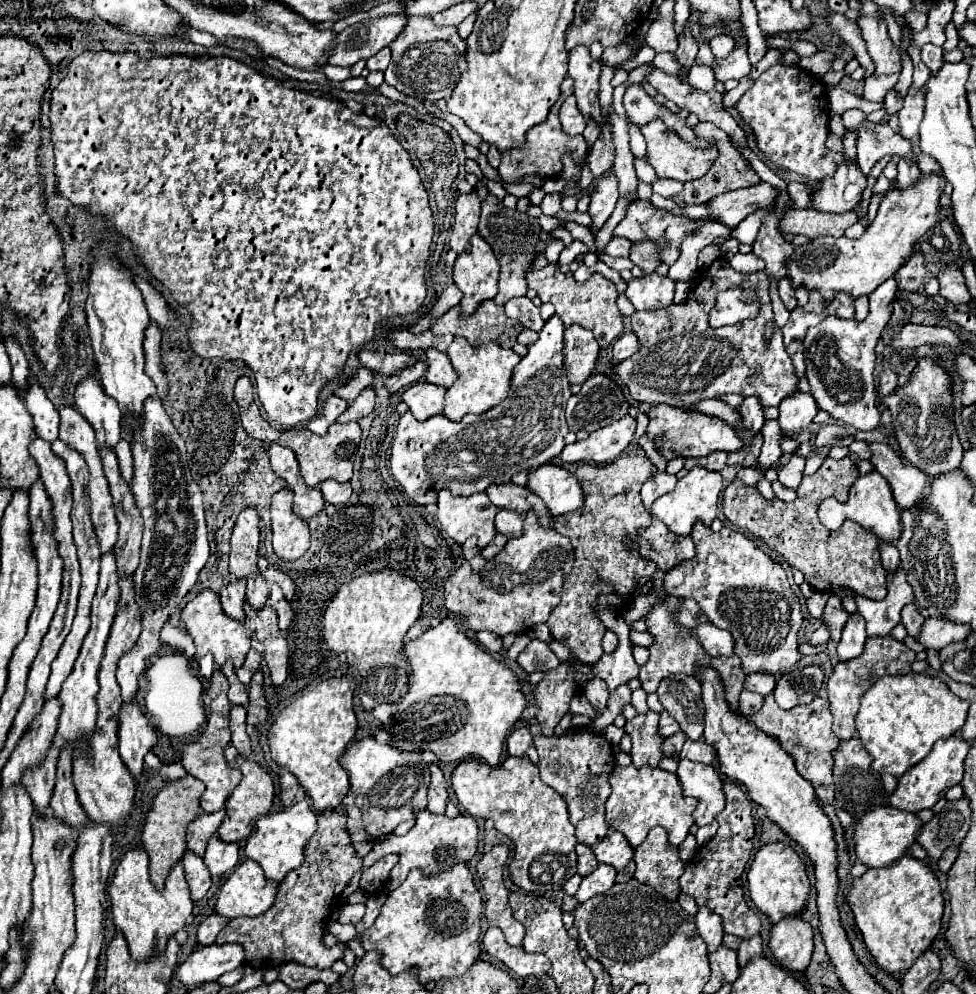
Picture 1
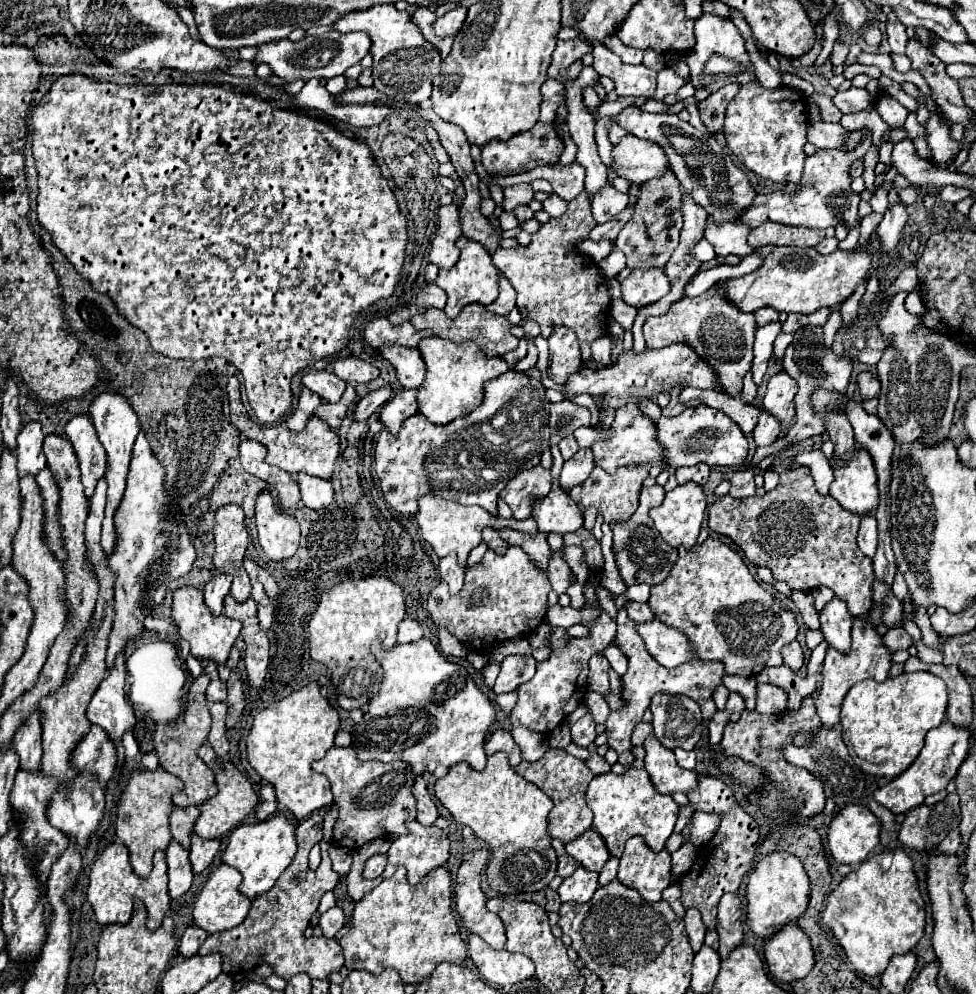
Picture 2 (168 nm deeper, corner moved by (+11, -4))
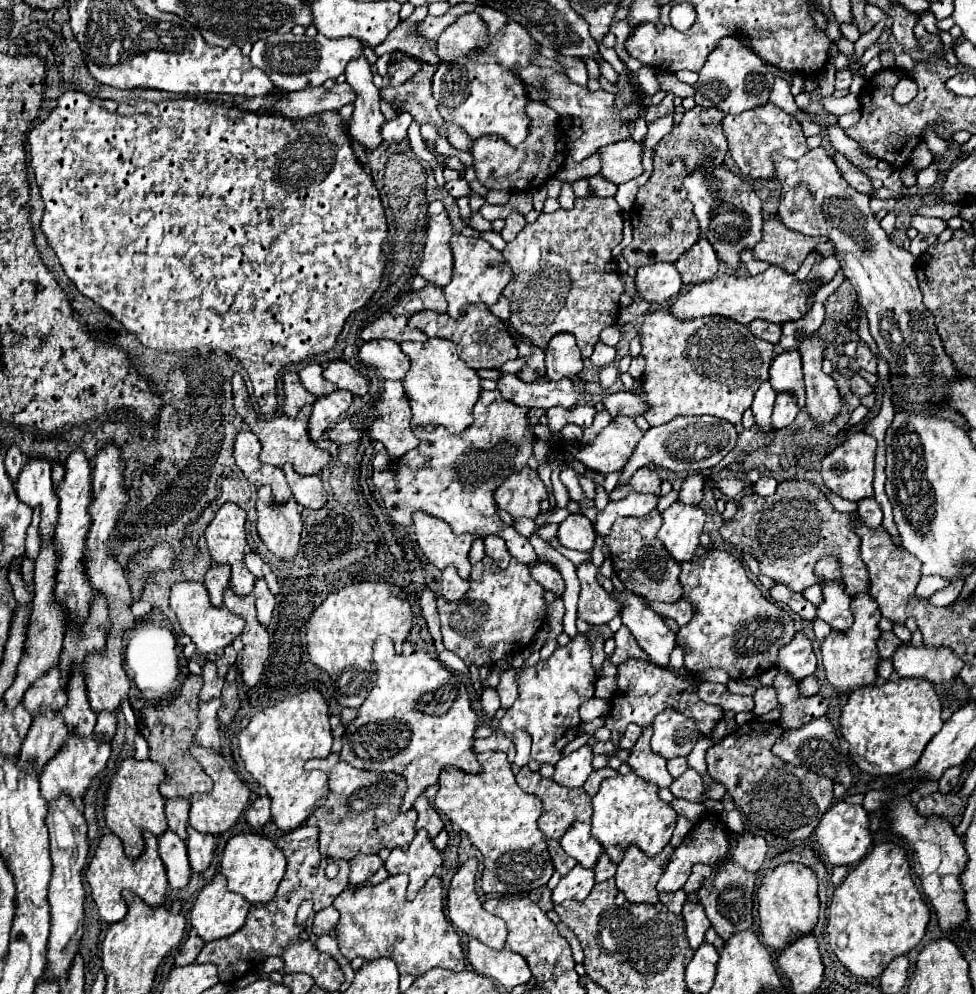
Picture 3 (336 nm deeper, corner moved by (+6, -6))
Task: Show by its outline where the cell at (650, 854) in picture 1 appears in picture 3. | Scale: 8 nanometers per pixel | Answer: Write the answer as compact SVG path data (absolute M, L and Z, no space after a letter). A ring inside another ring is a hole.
M671 845L655 857L647 857L639 847L629 847L617 867L617 889L623 891L631 903L659 903L657 881L661 879L671 855Z

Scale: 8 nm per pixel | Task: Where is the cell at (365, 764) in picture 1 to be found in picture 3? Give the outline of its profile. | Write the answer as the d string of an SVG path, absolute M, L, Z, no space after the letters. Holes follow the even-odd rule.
M329 753L325 759L309 759L307 769L319 769L329 777L329 797L323 807L313 815L321 831L319 851L325 857L353 859L355 855L379 853L381 847L407 847L415 839L417 811L401 811L401 799L405 795L405 777L379 771L355 769L351 763L339 759L337 753Z

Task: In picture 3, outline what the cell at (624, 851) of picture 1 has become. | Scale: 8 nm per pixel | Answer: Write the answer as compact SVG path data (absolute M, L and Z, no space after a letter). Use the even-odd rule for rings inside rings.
M575 823L559 843L569 857L577 859L587 869L593 869L603 853L601 843L591 835L591 823Z

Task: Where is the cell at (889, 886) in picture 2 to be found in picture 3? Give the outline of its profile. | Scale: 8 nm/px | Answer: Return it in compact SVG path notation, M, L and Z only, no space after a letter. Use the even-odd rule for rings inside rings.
M893 843L875 845L835 889L827 921L827 939L833 953L857 977L879 977L889 961L907 955L925 935L929 907L911 879L905 849Z

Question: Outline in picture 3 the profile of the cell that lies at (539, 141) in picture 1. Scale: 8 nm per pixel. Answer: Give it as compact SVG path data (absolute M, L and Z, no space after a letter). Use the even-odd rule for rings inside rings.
M529 103L527 105L527 115L531 117L533 125L529 129L529 135L527 139L519 145L519 147L513 147L509 143L505 143L501 137L497 135L489 135L489 137L481 137L481 139L475 139L473 145L471 145L471 153L473 153L473 159L475 159L475 171L477 171L477 179L487 187L487 189L503 189L503 191L531 191L539 185L543 185L549 177L553 177L559 167L563 165L565 161L565 143L563 143L563 137L561 133L555 129L557 125L557 113L551 109L551 107L545 107L545 103Z

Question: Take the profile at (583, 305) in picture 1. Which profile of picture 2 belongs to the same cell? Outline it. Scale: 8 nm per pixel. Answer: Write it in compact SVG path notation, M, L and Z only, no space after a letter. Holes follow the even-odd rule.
M580 193L568 203L568 209L562 217L550 217L536 233L526 247L496 249L492 253L494 267L510 281L516 289L516 307L520 315L528 321L540 325L540 335L550 337L552 327L564 325L574 329L582 349L582 361L590 361L590 345L594 339L608 333L610 317L610 295L608 283L600 267L576 247L580 241L588 239L588 233L596 227L596 221L590 211L588 193Z

